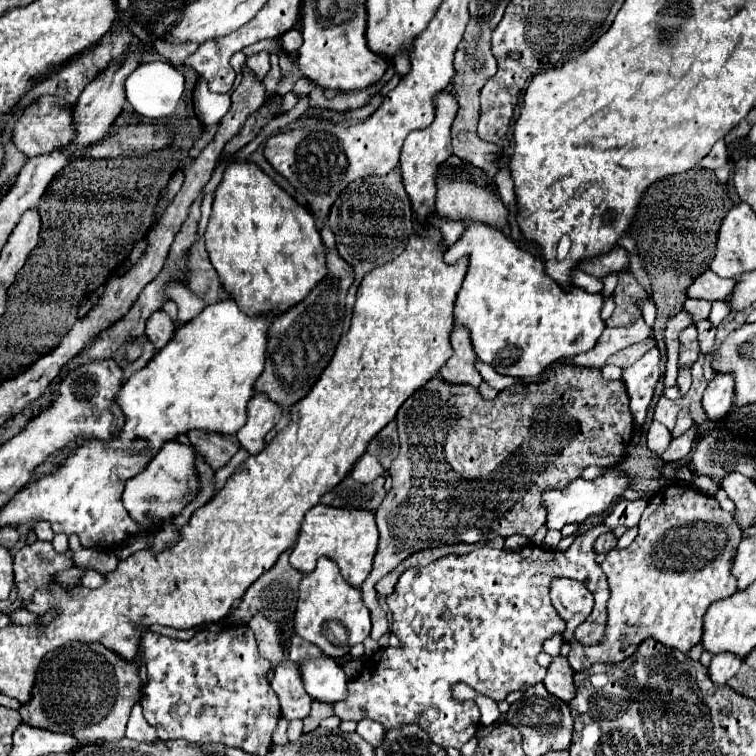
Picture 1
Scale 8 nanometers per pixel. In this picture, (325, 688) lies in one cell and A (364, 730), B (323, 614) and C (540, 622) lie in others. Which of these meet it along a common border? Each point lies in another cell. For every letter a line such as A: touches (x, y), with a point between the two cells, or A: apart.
A: apart
B: touches (331, 657)
C: touches (347, 693)

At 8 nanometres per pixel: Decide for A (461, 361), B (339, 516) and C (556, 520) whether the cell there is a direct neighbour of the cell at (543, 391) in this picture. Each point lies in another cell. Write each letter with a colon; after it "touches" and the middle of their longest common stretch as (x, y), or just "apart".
A: touches (457, 383)
B: touches (375, 551)
C: touches (549, 489)

